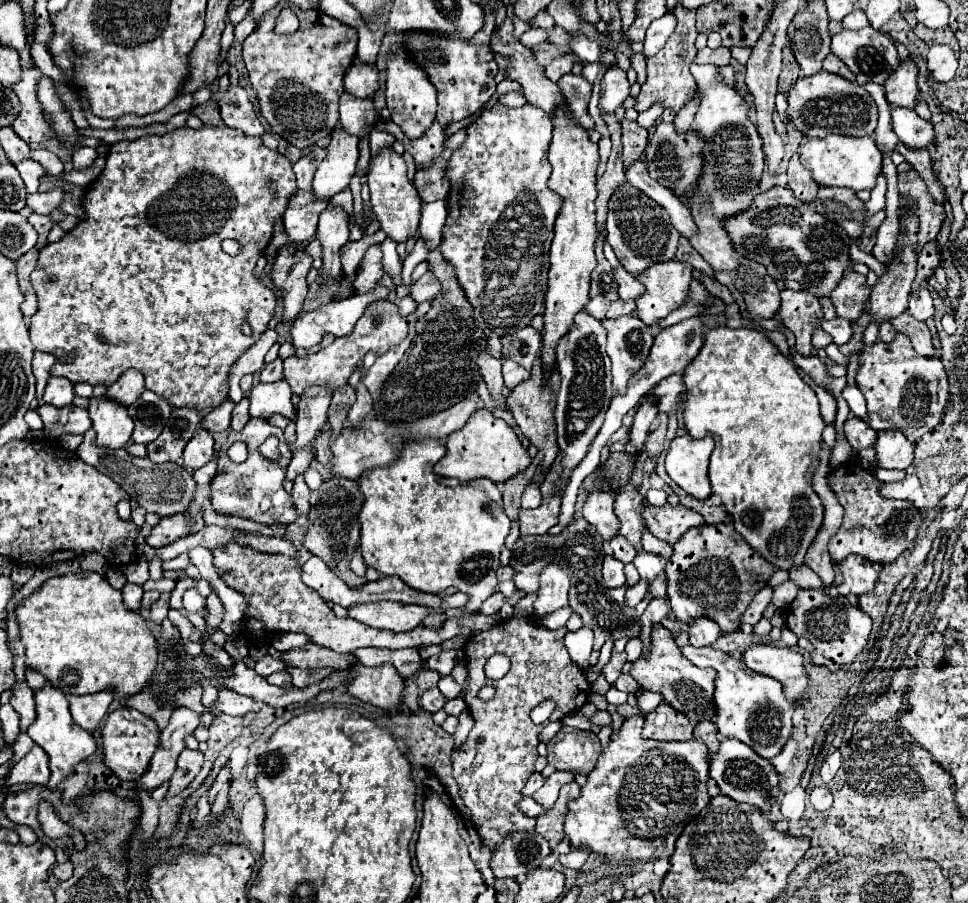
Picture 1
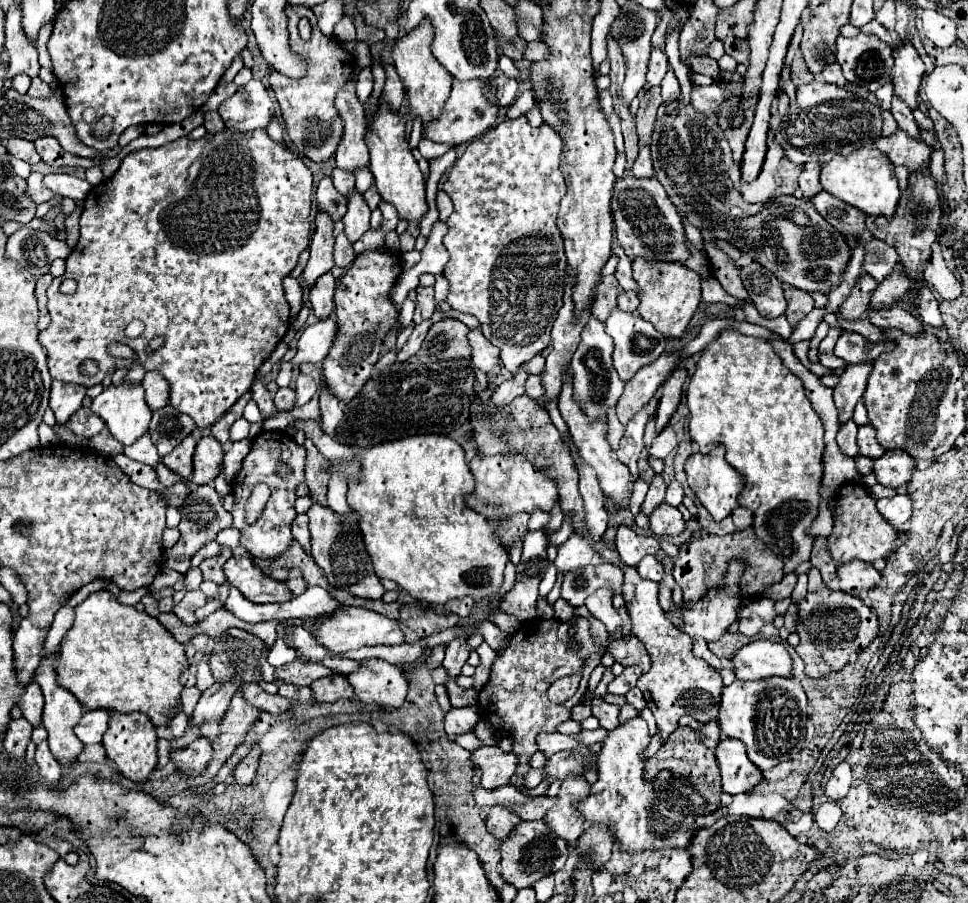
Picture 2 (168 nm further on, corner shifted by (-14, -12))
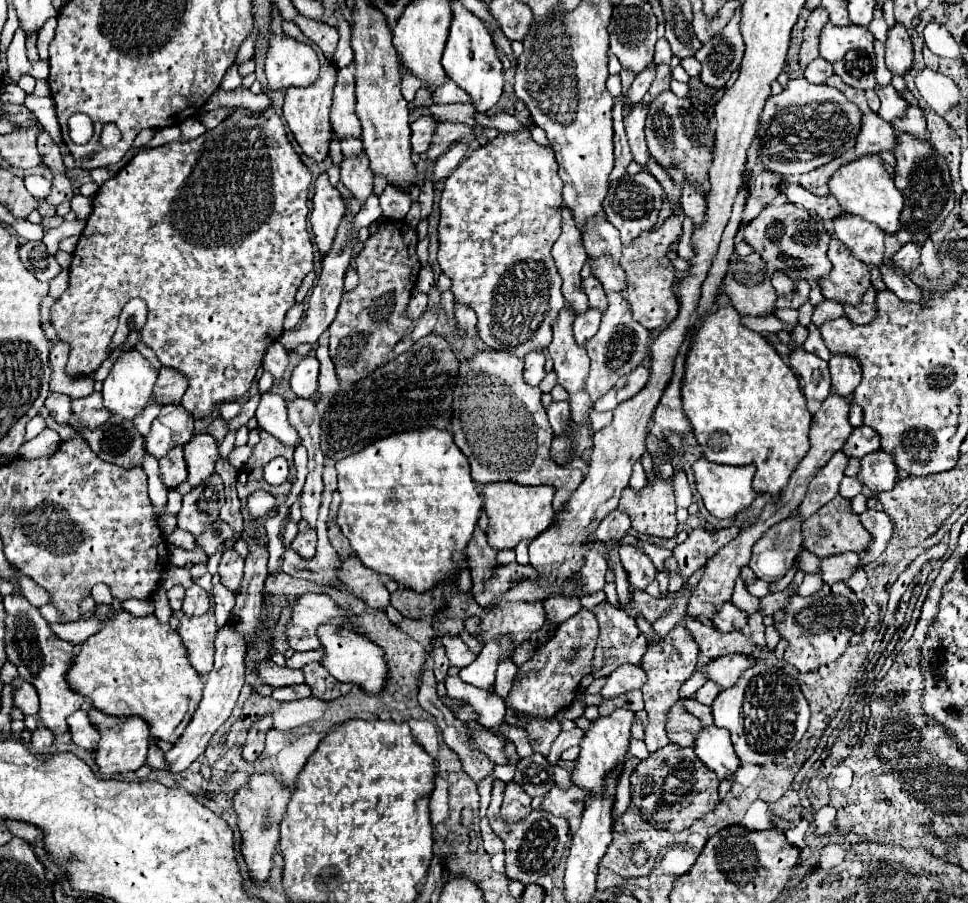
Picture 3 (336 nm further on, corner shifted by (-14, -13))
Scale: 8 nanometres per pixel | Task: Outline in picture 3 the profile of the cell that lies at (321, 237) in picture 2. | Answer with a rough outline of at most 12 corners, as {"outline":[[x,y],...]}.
{"outline":[[322,172],[314,184],[310,224],[322,256],[346,206]]}

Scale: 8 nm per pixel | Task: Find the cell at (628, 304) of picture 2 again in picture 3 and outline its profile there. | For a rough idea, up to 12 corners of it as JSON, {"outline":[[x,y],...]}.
{"outline":[[588,258],[606,292],[624,290],[626,274],[610,258]]}

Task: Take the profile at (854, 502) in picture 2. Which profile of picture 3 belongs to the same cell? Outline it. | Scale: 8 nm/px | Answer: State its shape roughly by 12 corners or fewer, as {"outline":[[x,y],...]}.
{"outline":[[836,496],[802,524],[818,558],[864,552],[870,534]]}

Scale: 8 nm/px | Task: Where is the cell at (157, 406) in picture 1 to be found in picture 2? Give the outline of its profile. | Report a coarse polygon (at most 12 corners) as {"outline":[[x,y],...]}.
{"outline":[[172,405],[152,413],[150,437],[160,457],[194,429]]}

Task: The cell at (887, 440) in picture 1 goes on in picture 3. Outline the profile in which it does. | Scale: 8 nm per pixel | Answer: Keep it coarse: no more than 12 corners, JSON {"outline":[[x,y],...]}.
{"outline":[[884,450],[860,458],[856,478],[872,492],[890,490],[898,470]]}

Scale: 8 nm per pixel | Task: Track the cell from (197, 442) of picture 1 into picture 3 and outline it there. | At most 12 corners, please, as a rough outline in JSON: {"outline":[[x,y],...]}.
{"outline":[[196,434],[184,446],[194,488],[214,472],[218,444]]}

